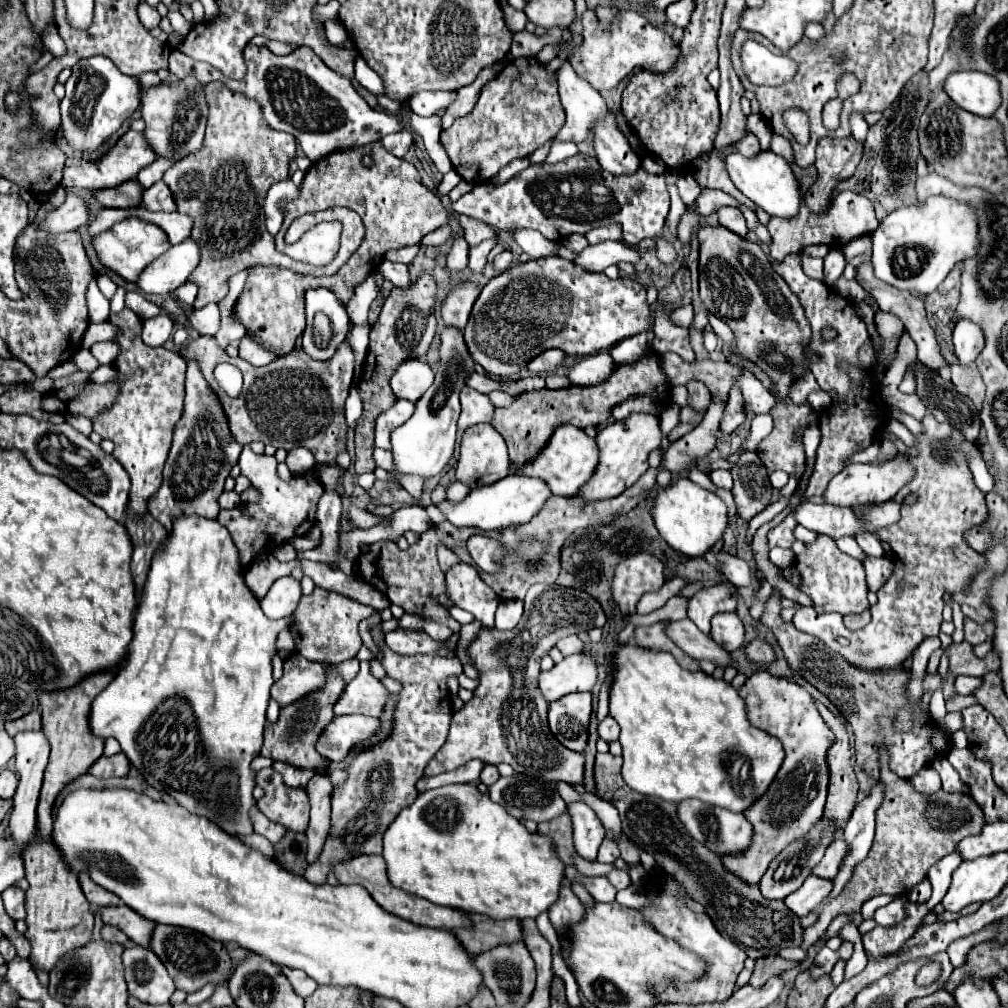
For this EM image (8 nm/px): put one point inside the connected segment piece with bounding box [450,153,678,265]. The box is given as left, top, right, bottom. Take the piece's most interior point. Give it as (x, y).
(573, 196)

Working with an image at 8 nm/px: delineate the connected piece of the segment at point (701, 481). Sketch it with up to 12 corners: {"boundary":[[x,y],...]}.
{"boundary":[[696,467],[690,469],[690,481],[715,493],[710,477]]}

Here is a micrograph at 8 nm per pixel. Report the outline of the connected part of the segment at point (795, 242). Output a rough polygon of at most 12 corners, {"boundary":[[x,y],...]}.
{"boundary":[[834,195],[824,215],[772,217],[770,255],[842,249],[880,221],[864,195]]}

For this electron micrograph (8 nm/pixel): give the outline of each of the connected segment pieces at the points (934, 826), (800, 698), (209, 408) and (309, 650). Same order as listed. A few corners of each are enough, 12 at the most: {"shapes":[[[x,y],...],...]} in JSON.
{"shapes":[[[880,753],[876,837],[842,893],[804,929],[810,949],[844,913],[902,897],[984,827],[970,795],[924,801]],[[756,671],[738,693],[748,721],[786,759],[744,813],[754,885],[788,841],[822,817],[834,733],[798,683]],[[198,363],[148,511],[218,517],[242,445]],[[314,587],[290,631],[308,661],[342,663],[362,647],[360,603]]]}

